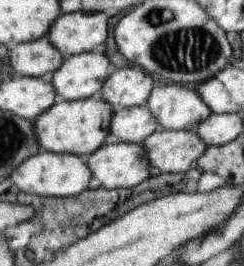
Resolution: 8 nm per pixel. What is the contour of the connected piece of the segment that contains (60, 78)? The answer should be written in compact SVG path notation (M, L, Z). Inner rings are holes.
M81 53L65 59L59 69L56 69L49 80L55 86L56 95L59 100L75 101L91 97L95 91L99 91L109 77L109 59L105 55L95 55L95 53Z

